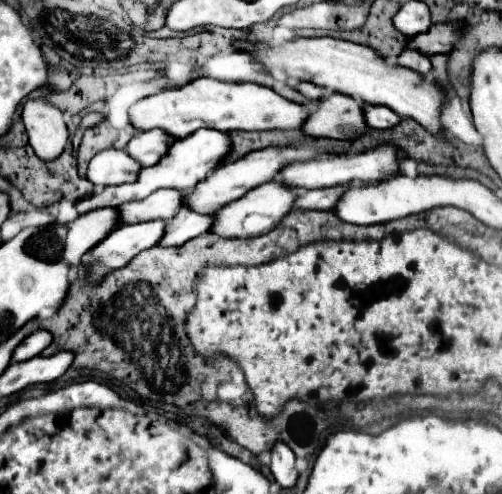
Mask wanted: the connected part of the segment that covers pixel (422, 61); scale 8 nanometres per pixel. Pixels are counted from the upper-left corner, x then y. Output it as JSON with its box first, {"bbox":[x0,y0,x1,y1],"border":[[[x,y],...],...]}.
{"bbox":[397,50,431,76],"border":[[[405,50],[399,58],[397,58],[397,64],[399,66],[405,66],[405,68],[411,68],[411,70],[417,70],[421,72],[423,76],[431,70],[431,60],[427,54],[419,52],[419,50]]]}

